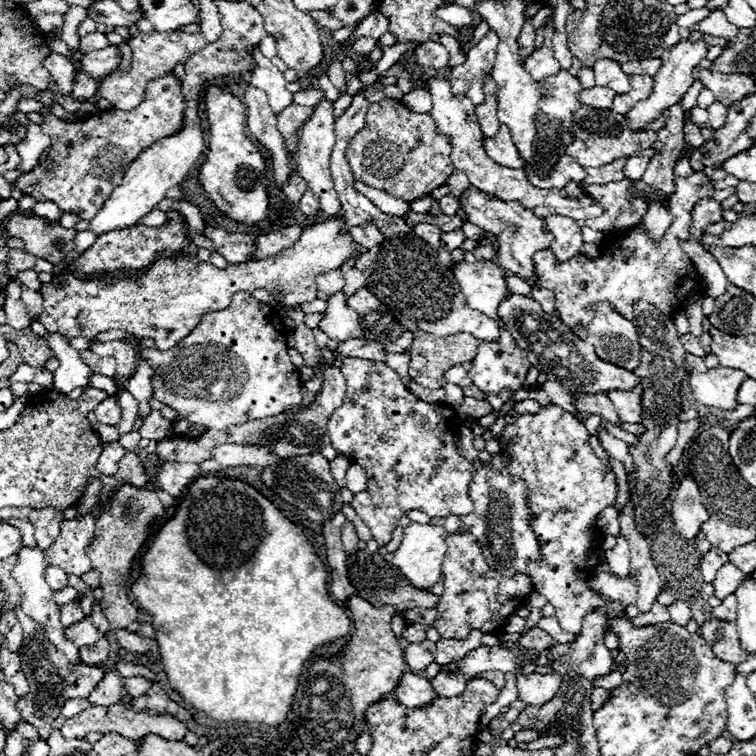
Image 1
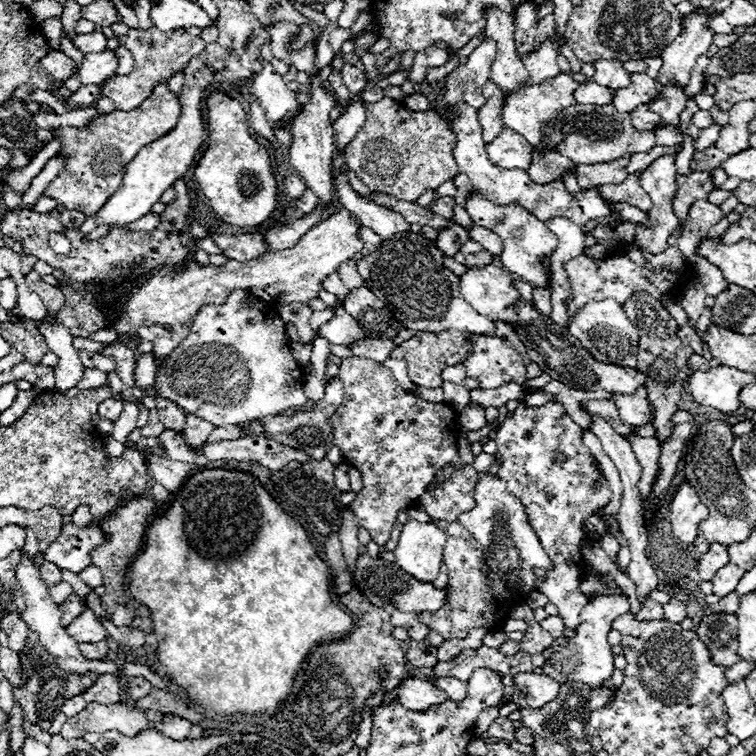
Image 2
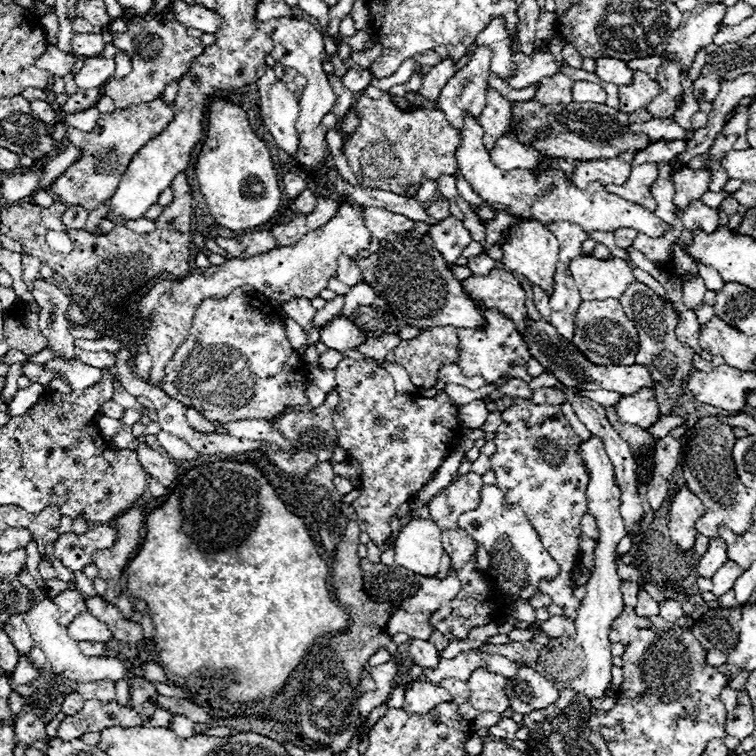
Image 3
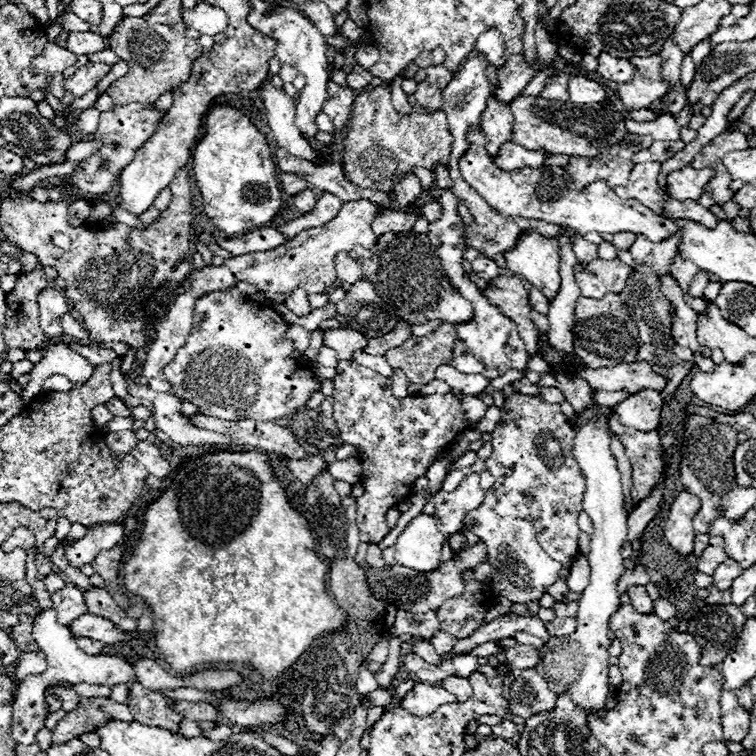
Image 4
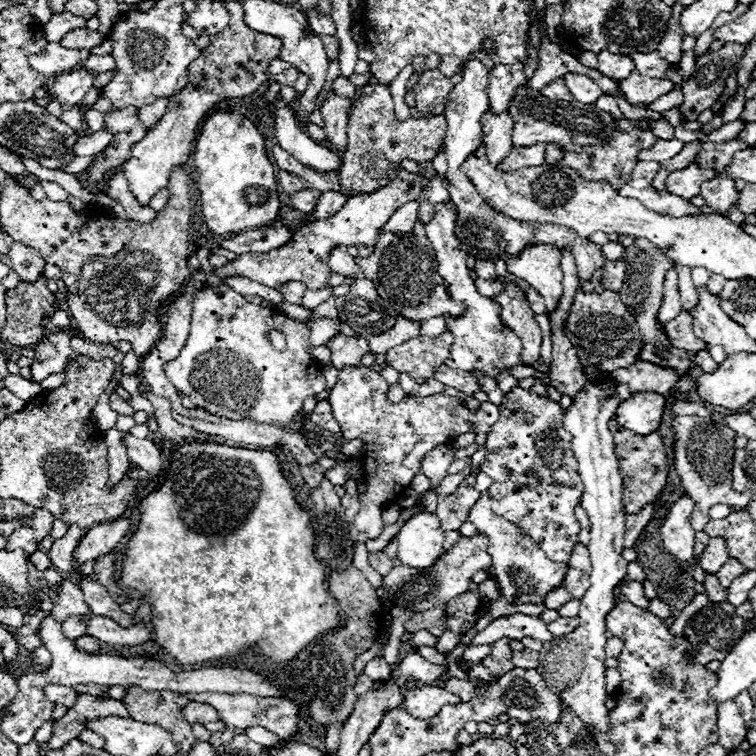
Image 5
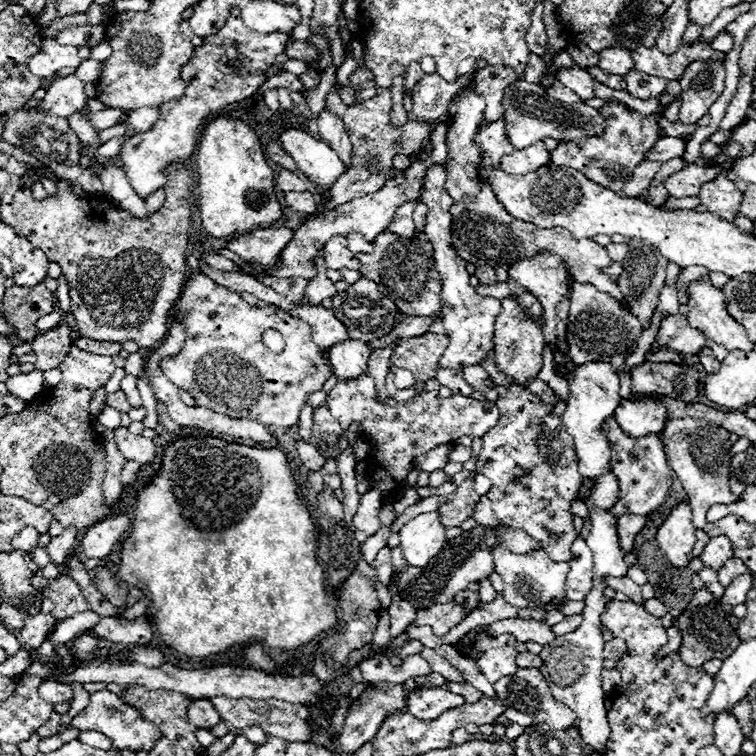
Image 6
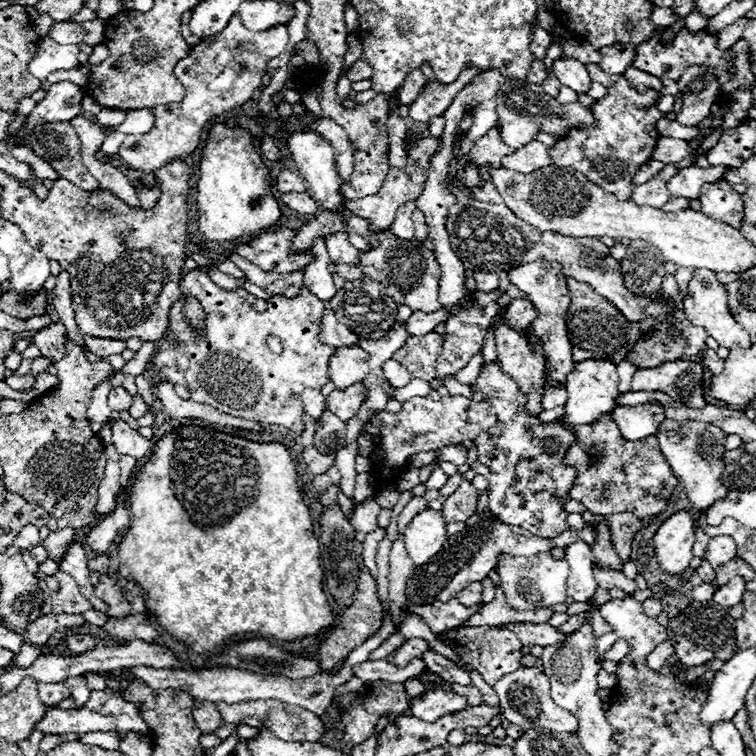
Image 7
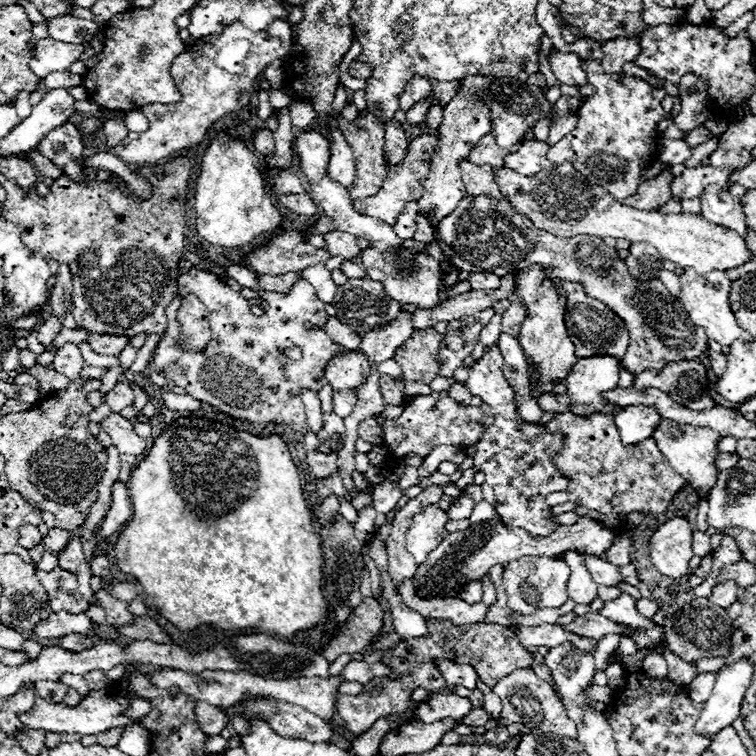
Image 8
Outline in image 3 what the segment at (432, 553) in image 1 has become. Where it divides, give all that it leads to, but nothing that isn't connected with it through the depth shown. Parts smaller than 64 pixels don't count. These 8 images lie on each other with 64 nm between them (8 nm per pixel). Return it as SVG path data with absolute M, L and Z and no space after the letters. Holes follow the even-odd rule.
M430 518L410 520L394 544L396 564L422 576L438 574L442 552L442 530Z

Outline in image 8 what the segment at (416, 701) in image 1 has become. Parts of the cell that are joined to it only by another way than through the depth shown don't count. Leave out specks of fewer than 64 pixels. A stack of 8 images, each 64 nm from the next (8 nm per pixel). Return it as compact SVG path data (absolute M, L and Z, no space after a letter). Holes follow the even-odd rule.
M436 692L430 694L426 702L416 706L416 714L422 722L438 722L444 718L462 720L472 710L470 700L454 694L454 692Z

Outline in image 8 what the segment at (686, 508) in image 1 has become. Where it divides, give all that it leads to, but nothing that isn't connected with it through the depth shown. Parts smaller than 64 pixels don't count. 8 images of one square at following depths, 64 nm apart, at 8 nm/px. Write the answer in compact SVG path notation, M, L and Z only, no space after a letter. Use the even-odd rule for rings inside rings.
M672 518L668 522L664 522L650 538L650 560L656 566L656 570L662 576L668 576L672 580L682 578L688 574L688 560L692 558L692 526L686 518Z

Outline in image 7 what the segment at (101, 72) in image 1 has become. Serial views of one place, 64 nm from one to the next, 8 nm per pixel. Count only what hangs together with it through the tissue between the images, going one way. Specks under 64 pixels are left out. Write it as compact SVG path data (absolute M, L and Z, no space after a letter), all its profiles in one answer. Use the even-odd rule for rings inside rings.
M60 82L48 88L46 96L36 104L32 114L28 116L26 126L18 132L18 140L12 144L18 144L22 138L30 136L36 126L42 126L44 122L66 122L80 114L80 102L82 96L78 92L80 86L72 82Z

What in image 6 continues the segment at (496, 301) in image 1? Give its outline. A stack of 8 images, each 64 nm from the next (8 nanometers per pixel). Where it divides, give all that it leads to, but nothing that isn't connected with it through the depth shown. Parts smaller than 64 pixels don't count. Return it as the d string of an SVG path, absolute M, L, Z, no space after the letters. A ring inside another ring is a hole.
M514 298L502 300L502 312L496 318L494 324L494 352L496 352L496 366L514 378L516 384L526 386L528 380L538 378L538 372L542 368L542 350L544 350L544 336L540 332L540 326L528 318L516 304Z

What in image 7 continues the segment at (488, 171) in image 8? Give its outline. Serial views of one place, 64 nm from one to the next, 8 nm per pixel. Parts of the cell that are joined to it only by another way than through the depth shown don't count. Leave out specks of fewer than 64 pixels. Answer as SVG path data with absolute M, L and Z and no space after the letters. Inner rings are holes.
M466 164L466 166L464 166L464 170L466 170L466 186L468 186L470 190L474 190L474 188L480 188L480 186L482 186L482 178L480 178L480 172L478 172L478 168L476 168L476 166L470 166L470 164Z

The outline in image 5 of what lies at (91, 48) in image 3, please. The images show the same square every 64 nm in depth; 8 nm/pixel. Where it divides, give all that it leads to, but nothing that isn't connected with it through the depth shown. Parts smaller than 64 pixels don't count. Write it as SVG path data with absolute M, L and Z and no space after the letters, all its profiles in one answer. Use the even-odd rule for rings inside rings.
M76 28L76 30L70 30L68 34L62 36L60 44L64 48L74 48L74 50L80 50L80 48L94 48L94 46L100 46L104 42L102 34L98 30L88 30L88 28Z

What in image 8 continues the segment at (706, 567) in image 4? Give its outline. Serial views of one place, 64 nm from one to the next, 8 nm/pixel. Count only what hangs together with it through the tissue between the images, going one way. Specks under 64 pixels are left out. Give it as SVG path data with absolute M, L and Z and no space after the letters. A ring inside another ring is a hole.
M724 536L720 550L718 550L716 554L712 554L712 558L714 558L714 560L712 560L712 574L718 572L718 568L720 568L722 564L736 564L736 562L744 560L744 558L742 558L742 552L740 552L740 548L738 548L738 544L734 542L732 536Z

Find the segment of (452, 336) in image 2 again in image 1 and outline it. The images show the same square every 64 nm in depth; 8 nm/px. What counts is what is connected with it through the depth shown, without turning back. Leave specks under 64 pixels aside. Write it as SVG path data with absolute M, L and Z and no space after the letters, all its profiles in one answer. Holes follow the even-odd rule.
M416 332L414 340L404 354L410 356L410 378L426 388L442 388L444 386L444 372L452 366L470 362L476 356L478 340L466 332L462 334L452 334L452 336L432 336L426 332Z

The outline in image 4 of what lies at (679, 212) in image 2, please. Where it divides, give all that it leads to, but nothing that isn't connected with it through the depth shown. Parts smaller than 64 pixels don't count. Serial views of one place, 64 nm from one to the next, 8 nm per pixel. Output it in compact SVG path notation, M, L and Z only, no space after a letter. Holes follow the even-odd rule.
M690 164L678 172L670 172L668 176L670 196L678 200L698 200L704 184L710 182L712 176L714 176L714 170L710 168L696 170Z

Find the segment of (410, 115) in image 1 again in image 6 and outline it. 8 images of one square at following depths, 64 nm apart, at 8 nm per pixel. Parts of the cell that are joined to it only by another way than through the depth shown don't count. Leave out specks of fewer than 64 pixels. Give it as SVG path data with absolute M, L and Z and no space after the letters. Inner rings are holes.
M332 88L330 94L326 96L326 108L344 122L344 128L346 128L350 142L352 142L352 168L348 168L340 176L338 184L334 184L334 188L330 192L332 200L328 204L322 202L318 212L328 212L344 202L378 192L384 186L388 172L392 170L394 154L416 156L420 152L426 152L426 146L430 142L430 132L434 128L434 124L424 124L424 122L414 122L414 120L406 122L402 130L392 128L392 124L390 124L392 98L390 98L390 90L384 90L384 88L380 88L372 100L358 101L351 107L346 106L340 100L340 94L336 92L336 88Z

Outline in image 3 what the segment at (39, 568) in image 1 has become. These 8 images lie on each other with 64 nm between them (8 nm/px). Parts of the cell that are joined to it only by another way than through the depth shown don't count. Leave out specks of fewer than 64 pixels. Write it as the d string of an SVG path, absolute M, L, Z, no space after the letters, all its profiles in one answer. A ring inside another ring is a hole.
M22 568L22 572L20 572L20 580L22 580L22 584L26 584L26 588L30 588L32 594L34 594L34 606L32 606L30 612L24 614L26 624L28 624L28 628L30 628L30 632L32 632L32 638L34 638L36 646L48 656L48 662L50 662L54 674L66 676L66 678L70 678L70 680L74 680L74 682L98 682L98 680L118 682L118 680L128 678L128 672L130 672L130 670L124 666L122 660L118 660L118 658L106 658L106 656L84 656L84 654L80 652L76 640L72 640L72 638L68 636L68 630L58 624L60 612L58 612L56 604L54 604L48 596L44 596L44 592L36 586L34 578L28 574L26 568Z

